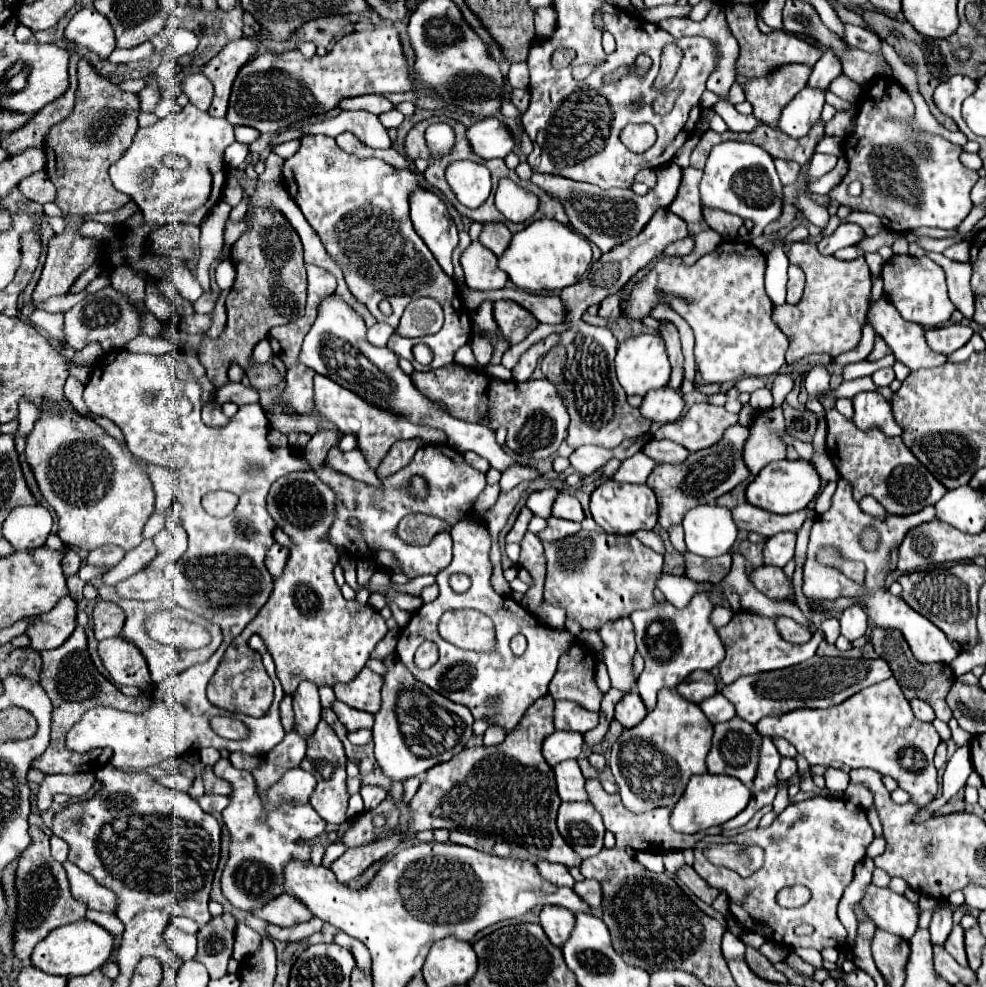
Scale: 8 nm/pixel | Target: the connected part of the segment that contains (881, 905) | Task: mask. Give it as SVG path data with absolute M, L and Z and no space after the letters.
M868 887L860 901L866 917L878 927L902 939L910 939L918 927L918 907L890 889Z

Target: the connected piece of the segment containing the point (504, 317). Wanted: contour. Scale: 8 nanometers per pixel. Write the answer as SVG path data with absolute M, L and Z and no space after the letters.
M514 301L494 303L494 317L500 327L500 333L512 343L520 343L536 329L536 317Z

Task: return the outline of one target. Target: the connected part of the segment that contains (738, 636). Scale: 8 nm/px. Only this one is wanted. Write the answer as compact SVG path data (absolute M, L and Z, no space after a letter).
M816 609L813 617L817 631L813 634L810 641L804 643L804 645L792 645L792 643L786 643L786 641L780 639L778 631L774 627L774 619L758 617L758 615L746 613L746 611L734 613L730 623L726 627L718 629L718 635L722 637L722 643L724 643L724 649L726 649L724 661L718 665L724 685L730 685L738 677L744 677L744 675L754 675L754 673L764 673L764 671L776 671L776 669L784 669L784 667L792 667L792 665L798 665L798 663L808 661L810 657L814 657L818 645L824 640L821 624L828 617L828 613L822 611L822 609Z

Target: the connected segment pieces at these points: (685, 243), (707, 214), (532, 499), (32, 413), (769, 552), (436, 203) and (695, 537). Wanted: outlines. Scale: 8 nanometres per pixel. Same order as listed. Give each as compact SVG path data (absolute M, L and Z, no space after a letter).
M688 236L678 241L678 249L664 249L664 255L690 255L694 249L694 241Z
M702 205L702 217L710 229L714 229L720 235L730 237L730 239L738 237L738 227L744 223L742 217L738 217L738 215L732 215L732 213L720 211L720 209L712 209L706 205Z
M554 487L550 489L542 489L542 491L534 491L528 495L528 501L526 501L526 507L530 507L530 511L534 515L540 515L546 519L546 515L550 515L552 511L552 503L556 499L558 491Z
M28 399L20 401L20 409L18 409L18 421L20 421L20 433L26 435L32 427L34 427L34 419L38 419L38 409L32 407L32 403Z
M778 533L770 537L764 545L764 563L784 567L794 557L796 535L794 533Z
M418 189L414 195L410 195L410 213L416 233L434 253L440 267L452 277L452 254L458 245L458 231L452 217L448 215L446 205L438 195L426 189Z
M698 505L698 507L690 509L684 515L682 527L684 527L684 541L686 541L688 551L702 555L702 557L718 557L718 555L728 553L738 535L738 529L734 527L730 509L718 507L718 505Z

